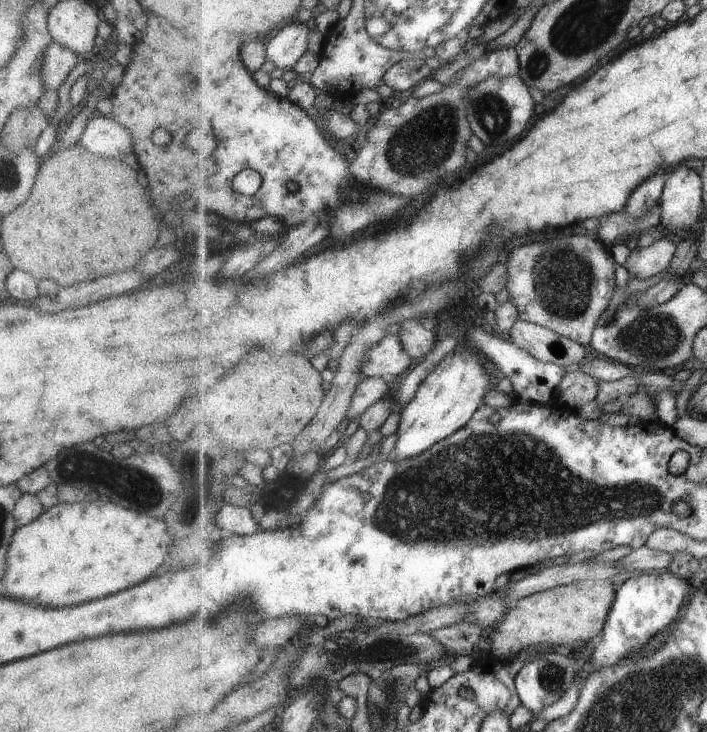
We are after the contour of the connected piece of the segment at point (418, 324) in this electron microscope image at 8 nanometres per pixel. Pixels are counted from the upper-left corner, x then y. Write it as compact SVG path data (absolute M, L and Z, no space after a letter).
M412 317L400 323L398 336L404 350L419 363L427 357L439 341L438 331L430 330L420 319Z

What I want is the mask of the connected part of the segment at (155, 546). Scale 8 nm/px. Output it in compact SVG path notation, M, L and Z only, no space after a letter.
M110 500L58 503L24 526L17 527L6 553L2 596L44 608L73 607L143 583L165 562L174 537L164 520L152 518Z

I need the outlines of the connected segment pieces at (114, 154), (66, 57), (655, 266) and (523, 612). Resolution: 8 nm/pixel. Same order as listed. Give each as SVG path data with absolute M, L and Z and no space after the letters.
M103 115L87 121L79 143L95 155L109 159L133 156L132 133L122 123Z
M53 40L51 45L46 48L43 58L42 80L47 88L58 90L81 59L82 57L73 50Z
M669 235L659 238L649 247L635 248L624 265L629 268L634 278L644 279L656 276L671 268L679 249L678 243L677 239Z
M588 579L524 597L502 618L500 629L490 636L494 659L508 662L520 651L538 645L570 646L575 652L578 651L594 636L605 632L617 592L612 580Z

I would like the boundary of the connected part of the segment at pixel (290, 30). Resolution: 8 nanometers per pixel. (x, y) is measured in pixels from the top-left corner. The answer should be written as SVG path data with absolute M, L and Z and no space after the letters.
M306 23L283 26L267 44L269 60L284 70L294 69L300 58L309 51L310 31Z

